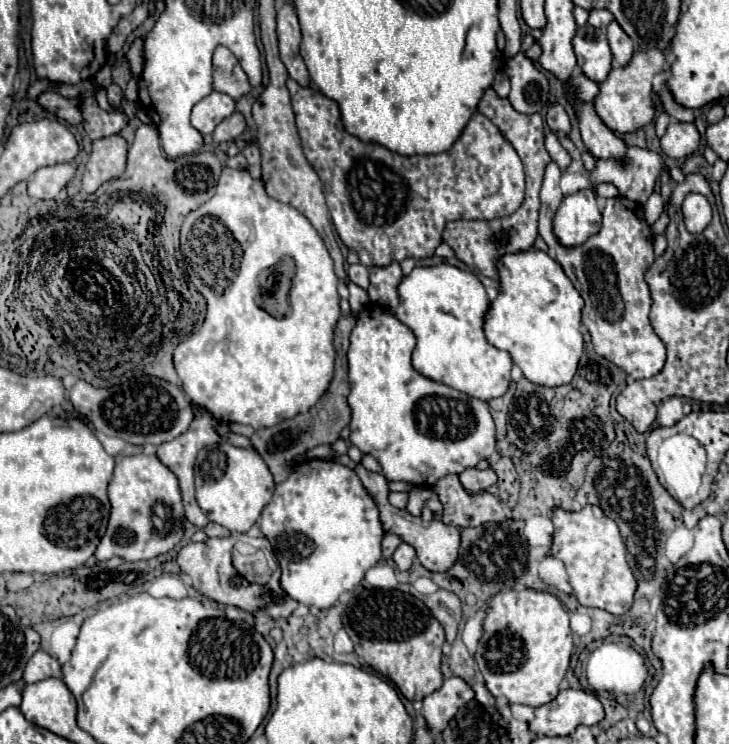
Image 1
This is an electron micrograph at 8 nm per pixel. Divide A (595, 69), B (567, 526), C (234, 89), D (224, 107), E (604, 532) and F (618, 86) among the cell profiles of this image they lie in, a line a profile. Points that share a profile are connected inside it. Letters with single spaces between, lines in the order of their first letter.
A
B E
C
D
F

